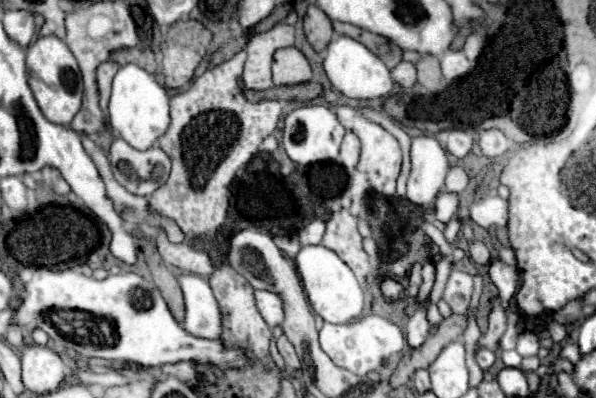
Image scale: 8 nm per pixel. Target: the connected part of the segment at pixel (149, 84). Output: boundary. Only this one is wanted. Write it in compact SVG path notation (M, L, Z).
M124 65L114 77L112 97L108 105L108 121L118 135L128 141L134 149L150 149L166 133L170 125L170 95L154 75L146 73L138 65Z

